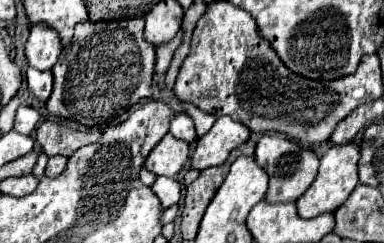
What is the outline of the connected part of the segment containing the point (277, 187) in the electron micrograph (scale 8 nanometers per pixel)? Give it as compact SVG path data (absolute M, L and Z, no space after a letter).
M263 134L259 138L255 148L255 162L269 174L269 190L265 196L269 204L295 202L311 186L319 168L319 158L315 156L315 152L301 148L297 142L291 142L277 134Z

